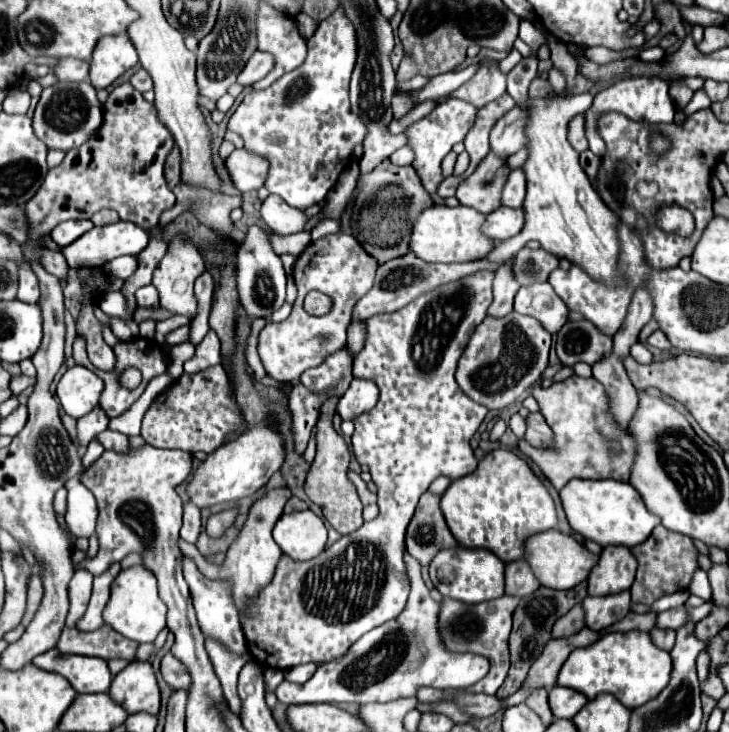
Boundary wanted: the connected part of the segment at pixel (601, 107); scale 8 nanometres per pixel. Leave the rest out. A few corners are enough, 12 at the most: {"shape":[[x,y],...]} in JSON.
{"shape":[[657,77],[619,81],[587,111],[589,149],[605,155],[597,121],[621,113],[671,123],[675,107]]}

